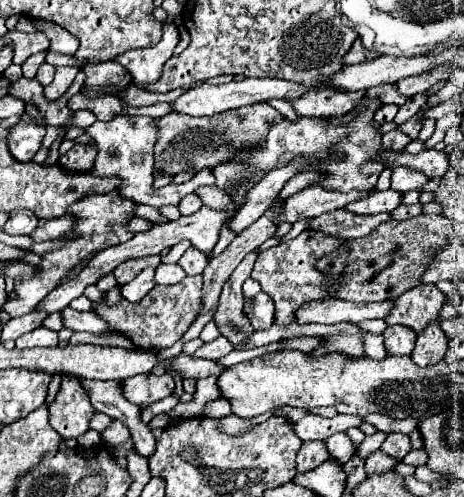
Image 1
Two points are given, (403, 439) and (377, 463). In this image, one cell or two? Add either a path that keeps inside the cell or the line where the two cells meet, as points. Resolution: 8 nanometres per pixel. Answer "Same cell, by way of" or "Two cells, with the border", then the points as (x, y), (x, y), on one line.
Two cells, with the border (380, 449), (384, 454), (397, 458), (401, 461)

